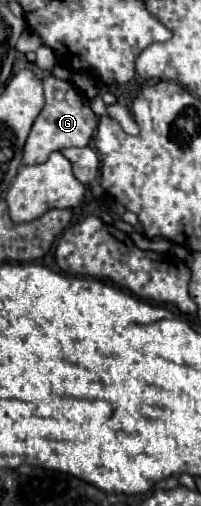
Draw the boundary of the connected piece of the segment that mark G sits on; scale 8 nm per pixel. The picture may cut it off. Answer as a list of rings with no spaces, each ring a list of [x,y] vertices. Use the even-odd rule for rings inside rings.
[[[54,76],[44,78],[44,96],[46,96],[46,104],[38,114],[38,118],[34,120],[34,126],[24,146],[24,158],[22,158],[24,164],[44,162],[50,152],[62,150],[66,146],[88,146],[98,126],[98,116],[92,112],[90,102],[68,80],[60,80]]]

